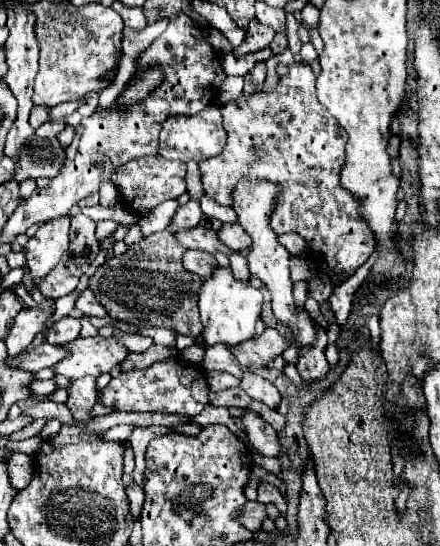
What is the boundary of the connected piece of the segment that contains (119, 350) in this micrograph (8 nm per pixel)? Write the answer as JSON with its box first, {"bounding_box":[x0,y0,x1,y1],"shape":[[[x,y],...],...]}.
{"bounding_box":[54,337,128,379],"shape":[[[78,337],[72,343],[66,343],[64,349],[70,353],[64,361],[54,365],[54,373],[66,375],[68,379],[80,379],[84,375],[98,377],[110,373],[116,365],[122,365],[128,357],[128,349],[116,337]]]}

